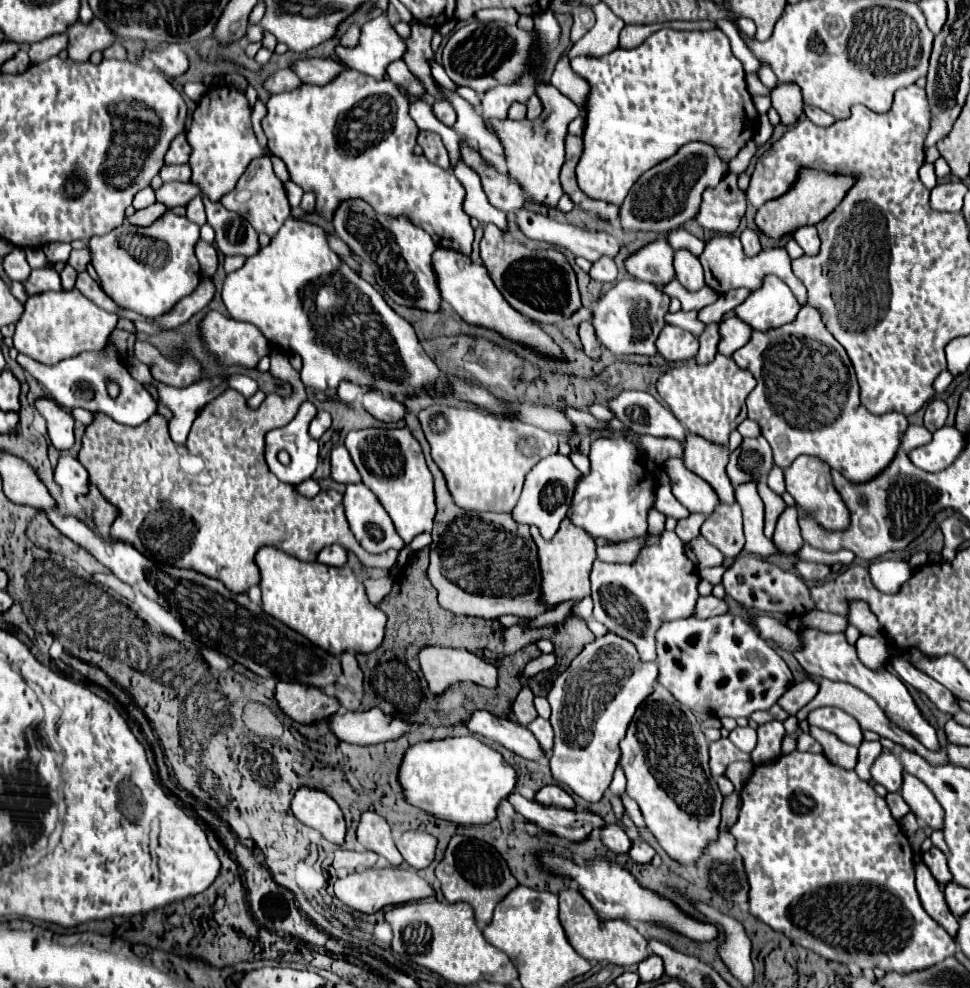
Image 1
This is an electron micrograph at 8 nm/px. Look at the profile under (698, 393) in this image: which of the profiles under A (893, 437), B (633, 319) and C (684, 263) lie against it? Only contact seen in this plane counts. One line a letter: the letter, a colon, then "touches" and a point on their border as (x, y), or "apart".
A: touches (752, 376)
B: apart
C: apart

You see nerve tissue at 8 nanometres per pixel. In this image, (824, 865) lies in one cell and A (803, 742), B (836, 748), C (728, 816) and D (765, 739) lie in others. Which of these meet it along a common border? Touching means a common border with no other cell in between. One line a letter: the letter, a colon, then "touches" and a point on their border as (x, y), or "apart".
A: touches (809, 751)
B: touches (836, 763)
C: touches (738, 811)
D: touches (768, 761)

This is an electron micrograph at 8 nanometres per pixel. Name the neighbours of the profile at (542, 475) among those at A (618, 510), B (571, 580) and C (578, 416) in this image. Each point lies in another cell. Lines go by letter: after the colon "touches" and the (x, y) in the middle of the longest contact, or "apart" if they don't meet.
A: touches (573, 494)
B: touches (553, 534)
C: apart

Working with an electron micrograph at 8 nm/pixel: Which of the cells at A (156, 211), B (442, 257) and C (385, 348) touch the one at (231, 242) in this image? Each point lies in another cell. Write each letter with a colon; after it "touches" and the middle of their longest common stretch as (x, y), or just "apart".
A: apart
B: apart
C: touches (254, 253)

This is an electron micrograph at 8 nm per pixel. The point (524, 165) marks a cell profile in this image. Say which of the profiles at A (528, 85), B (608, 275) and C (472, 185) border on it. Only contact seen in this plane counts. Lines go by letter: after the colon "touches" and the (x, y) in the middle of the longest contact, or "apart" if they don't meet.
A: touches (499, 120)
B: apart
C: apart

